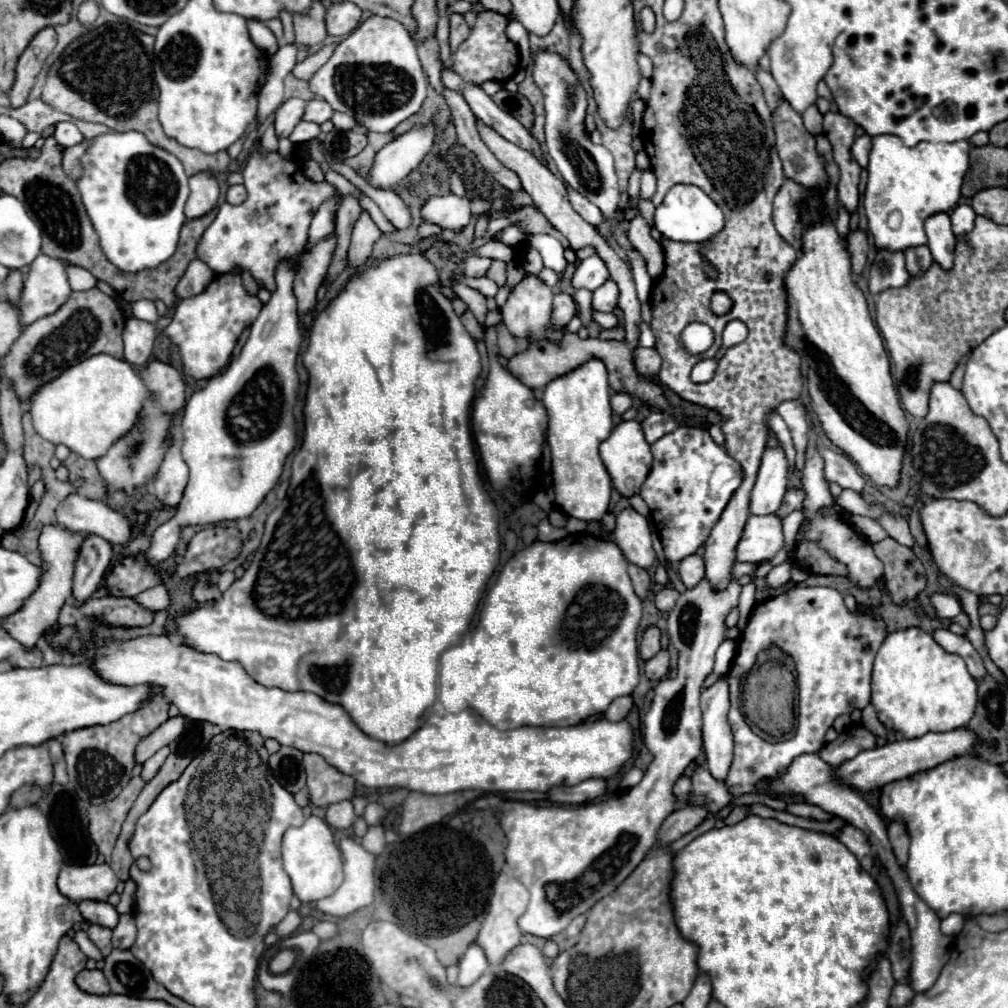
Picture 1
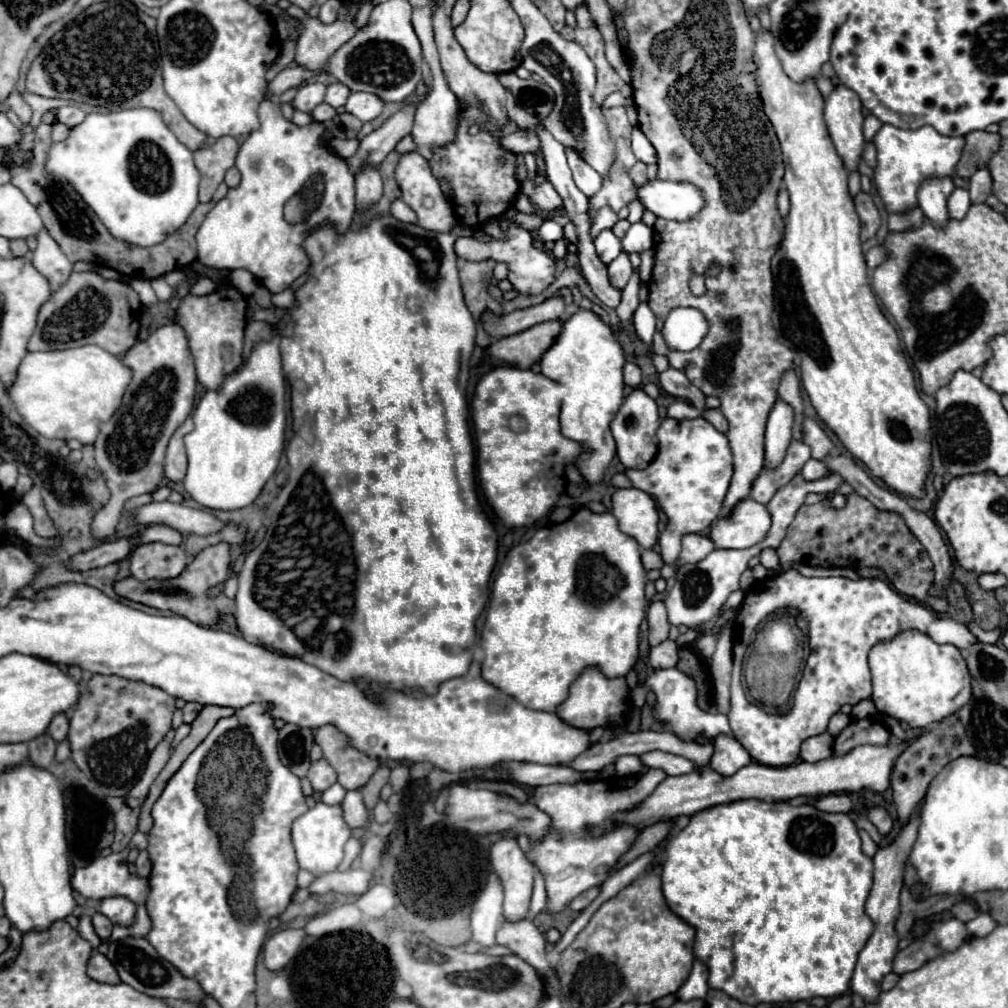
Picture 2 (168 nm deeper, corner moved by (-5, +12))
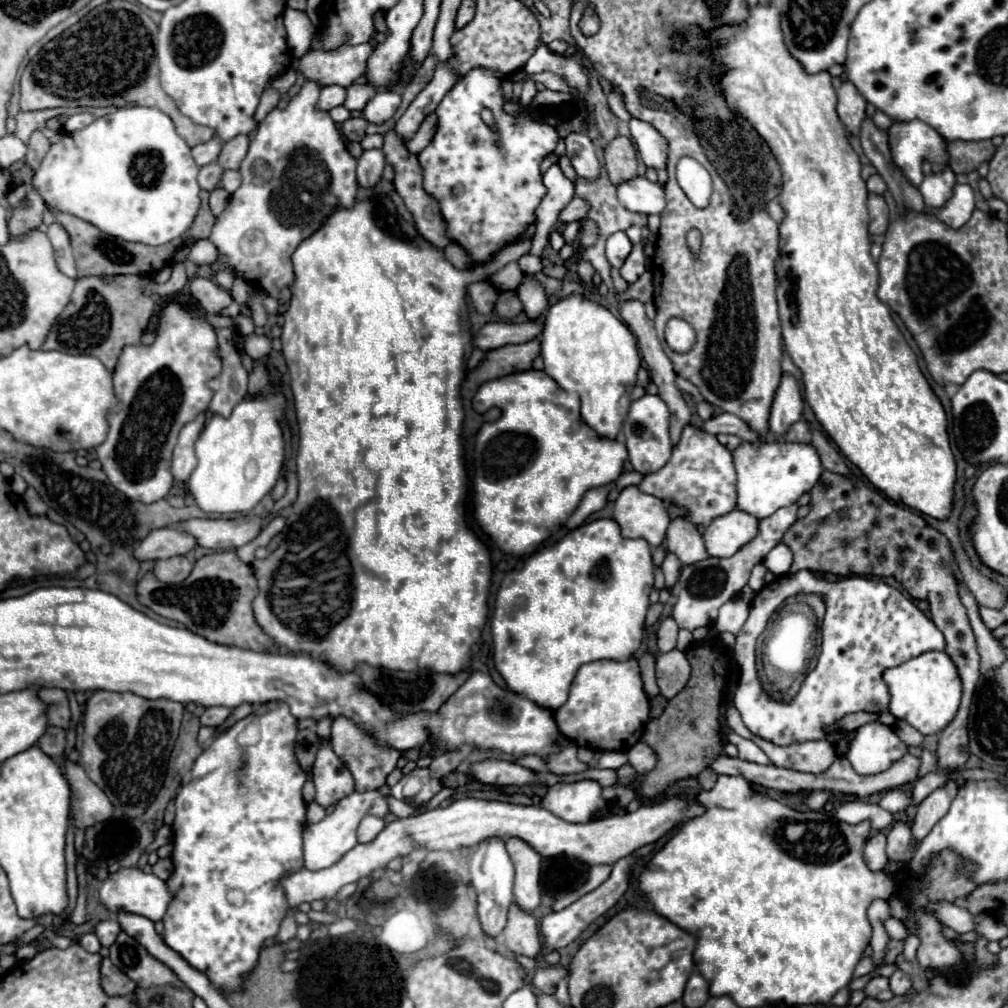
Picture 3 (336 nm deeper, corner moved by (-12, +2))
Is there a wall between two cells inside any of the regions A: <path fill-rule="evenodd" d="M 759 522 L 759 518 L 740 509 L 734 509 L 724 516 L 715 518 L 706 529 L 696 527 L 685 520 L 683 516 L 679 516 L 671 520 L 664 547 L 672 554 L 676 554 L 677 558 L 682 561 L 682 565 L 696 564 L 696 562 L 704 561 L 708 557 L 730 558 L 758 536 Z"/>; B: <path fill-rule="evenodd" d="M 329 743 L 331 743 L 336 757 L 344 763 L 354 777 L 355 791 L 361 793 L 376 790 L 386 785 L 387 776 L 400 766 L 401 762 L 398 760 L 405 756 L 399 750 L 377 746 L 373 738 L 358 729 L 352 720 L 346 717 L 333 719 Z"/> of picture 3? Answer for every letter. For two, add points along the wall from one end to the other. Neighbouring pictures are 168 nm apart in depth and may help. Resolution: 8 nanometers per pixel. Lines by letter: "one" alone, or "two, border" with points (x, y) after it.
A: two, border (702, 529), (705, 550), (709, 556)
B: one

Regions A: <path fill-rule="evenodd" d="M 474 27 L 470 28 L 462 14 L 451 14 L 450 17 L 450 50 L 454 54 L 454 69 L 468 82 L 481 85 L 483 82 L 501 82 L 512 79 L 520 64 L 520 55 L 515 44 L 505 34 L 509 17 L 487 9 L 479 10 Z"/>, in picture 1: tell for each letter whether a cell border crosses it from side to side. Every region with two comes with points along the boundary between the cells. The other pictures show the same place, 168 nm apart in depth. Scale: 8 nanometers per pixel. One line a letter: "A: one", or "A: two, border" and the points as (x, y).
A: two, border (471, 28), (468, 32), (468, 37), (452, 52)

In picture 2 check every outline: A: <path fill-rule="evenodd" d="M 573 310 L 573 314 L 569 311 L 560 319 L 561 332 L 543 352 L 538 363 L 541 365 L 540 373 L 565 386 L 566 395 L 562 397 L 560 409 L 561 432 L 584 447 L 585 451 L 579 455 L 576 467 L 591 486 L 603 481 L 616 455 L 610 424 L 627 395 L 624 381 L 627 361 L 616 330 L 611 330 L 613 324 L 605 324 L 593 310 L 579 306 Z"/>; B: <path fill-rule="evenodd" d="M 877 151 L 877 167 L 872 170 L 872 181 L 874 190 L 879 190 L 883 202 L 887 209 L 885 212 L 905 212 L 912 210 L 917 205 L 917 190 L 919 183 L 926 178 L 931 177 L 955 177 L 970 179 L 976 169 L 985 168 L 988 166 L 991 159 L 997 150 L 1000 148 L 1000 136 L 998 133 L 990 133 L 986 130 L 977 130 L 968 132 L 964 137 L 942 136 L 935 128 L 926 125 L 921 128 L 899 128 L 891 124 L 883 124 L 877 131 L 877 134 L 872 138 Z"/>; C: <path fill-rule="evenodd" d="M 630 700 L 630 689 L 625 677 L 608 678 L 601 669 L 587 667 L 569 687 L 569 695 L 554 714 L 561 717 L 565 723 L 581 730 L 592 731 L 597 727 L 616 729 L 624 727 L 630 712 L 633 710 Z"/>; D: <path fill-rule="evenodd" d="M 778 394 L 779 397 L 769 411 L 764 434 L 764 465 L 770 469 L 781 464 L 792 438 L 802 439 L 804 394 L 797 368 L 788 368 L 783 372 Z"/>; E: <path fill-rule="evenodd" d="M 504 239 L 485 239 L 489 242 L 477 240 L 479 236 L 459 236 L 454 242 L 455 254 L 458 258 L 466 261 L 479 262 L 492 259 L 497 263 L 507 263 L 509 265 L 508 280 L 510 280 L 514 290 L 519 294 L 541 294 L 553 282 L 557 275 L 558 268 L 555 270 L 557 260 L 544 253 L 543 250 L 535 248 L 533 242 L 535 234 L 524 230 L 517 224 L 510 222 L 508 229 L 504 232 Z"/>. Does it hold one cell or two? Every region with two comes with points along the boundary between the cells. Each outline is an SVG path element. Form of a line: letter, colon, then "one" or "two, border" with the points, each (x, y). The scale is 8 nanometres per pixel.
A: one
B: two, border (964, 137), (962, 152), (955, 167), (956, 174)
C: one
D: two, border (779, 397), (793, 411), (792, 437)
E: one

